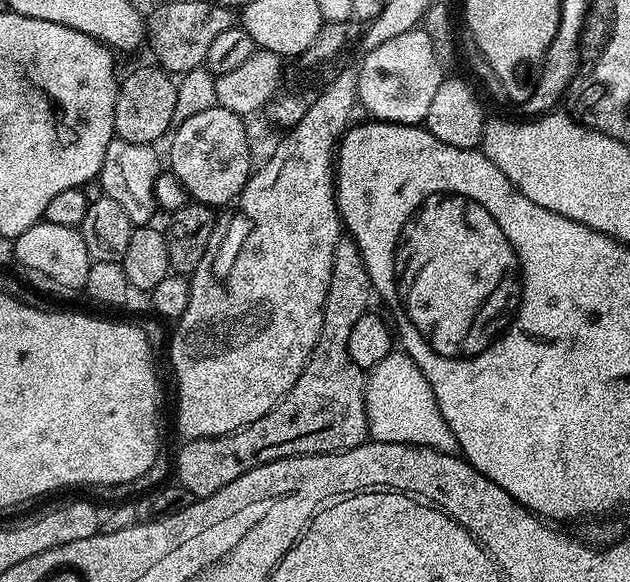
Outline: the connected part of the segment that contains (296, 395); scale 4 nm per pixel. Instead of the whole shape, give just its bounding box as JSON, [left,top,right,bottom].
[176,235,374,498]

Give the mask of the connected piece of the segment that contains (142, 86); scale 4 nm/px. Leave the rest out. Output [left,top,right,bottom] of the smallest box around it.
[114,66,177,145]

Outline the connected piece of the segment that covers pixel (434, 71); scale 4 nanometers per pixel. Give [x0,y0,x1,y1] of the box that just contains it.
[356,27,446,125]

